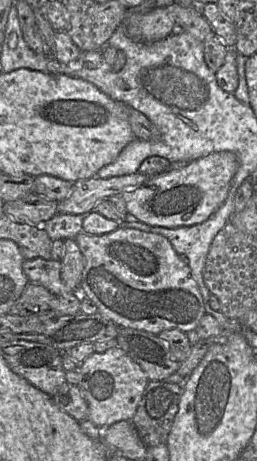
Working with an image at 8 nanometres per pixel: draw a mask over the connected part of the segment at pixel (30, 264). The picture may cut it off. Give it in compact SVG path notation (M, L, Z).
M35 258L25 260L22 266L30 283L42 285L54 295L72 293L61 279L61 261Z

